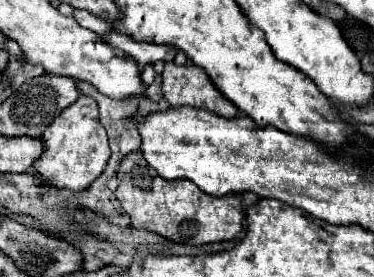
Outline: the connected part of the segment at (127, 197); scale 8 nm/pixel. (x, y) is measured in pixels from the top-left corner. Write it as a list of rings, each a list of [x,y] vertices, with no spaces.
[[[133,151],[121,159],[117,179],[119,187],[115,195],[121,203],[121,209],[131,217],[133,229],[145,229],[173,243],[183,243],[191,247],[231,241],[243,229],[241,195],[211,197],[185,179],[165,181],[159,175],[153,179],[153,169],[147,165],[141,151]]]

